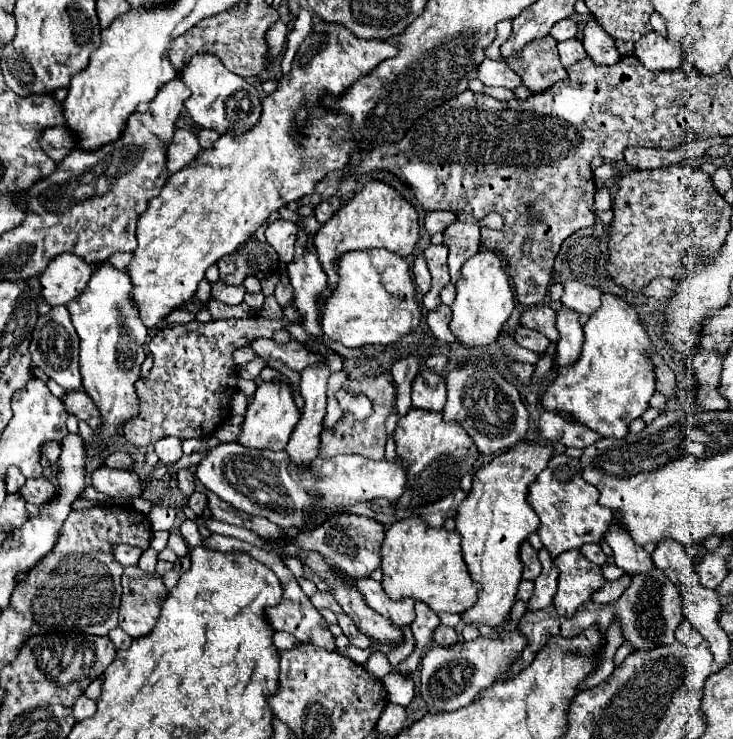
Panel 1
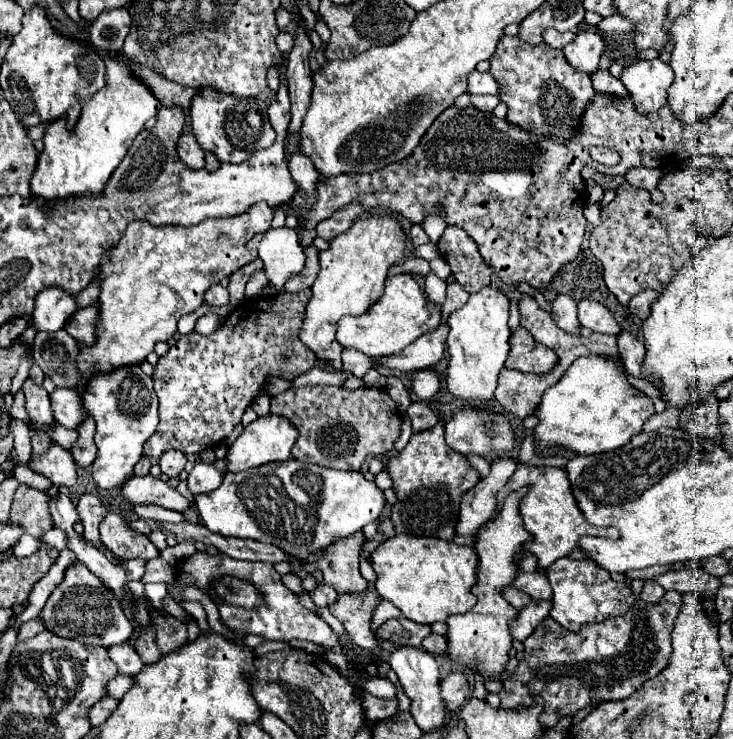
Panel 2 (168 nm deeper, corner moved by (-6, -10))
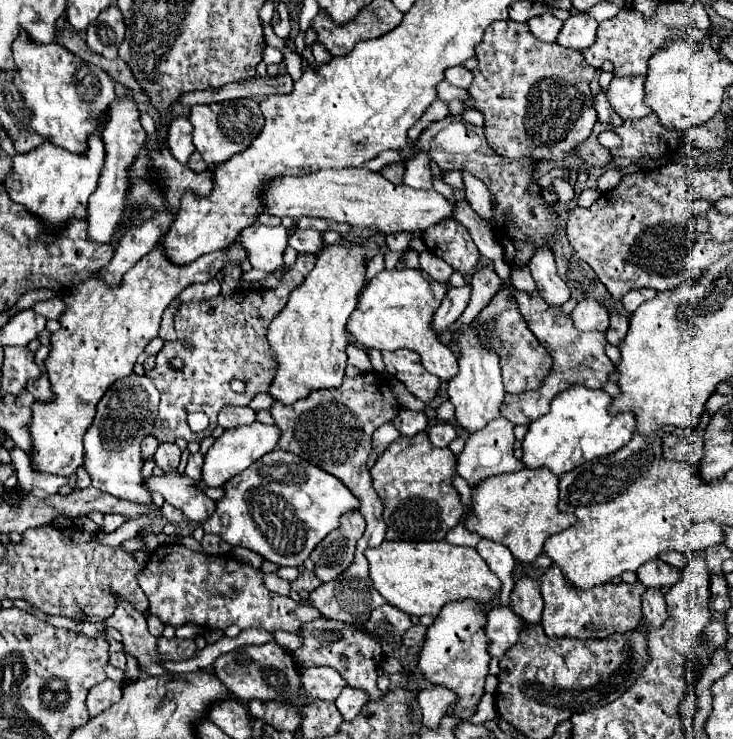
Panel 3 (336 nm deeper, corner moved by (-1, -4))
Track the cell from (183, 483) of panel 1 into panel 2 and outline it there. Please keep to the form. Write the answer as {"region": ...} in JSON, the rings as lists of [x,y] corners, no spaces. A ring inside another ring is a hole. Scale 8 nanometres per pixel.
{"region":[[[196,464],[192,470],[190,470],[190,476],[188,476],[188,488],[192,494],[206,494],[206,492],[212,492],[216,490],[220,484],[222,484],[222,472],[218,472],[214,468],[214,464]]]}

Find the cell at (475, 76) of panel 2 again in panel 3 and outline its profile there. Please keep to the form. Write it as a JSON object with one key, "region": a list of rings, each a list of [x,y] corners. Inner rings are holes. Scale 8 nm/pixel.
{"region":[[[453,66],[453,68],[447,68],[445,80],[447,80],[447,82],[451,82],[453,86],[469,88],[469,86],[471,86],[471,82],[473,82],[473,72],[471,72],[471,70],[467,70],[465,66]]]}

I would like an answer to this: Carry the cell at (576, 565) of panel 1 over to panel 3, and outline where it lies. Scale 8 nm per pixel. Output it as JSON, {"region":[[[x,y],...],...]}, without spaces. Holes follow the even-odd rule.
{"region":[[[559,566],[547,568],[541,576],[541,594],[545,600],[545,610],[541,618],[541,626],[547,636],[577,636],[577,638],[605,638],[613,632],[627,632],[639,626],[641,614],[641,594],[645,586],[641,582],[635,584],[613,584],[605,582],[593,586],[589,590],[575,588],[563,574]]]}

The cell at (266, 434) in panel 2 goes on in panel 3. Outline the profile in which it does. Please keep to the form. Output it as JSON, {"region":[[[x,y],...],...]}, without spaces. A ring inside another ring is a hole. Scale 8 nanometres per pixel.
{"region":[[[253,422],[249,426],[237,426],[237,428],[229,428],[225,430],[215,444],[209,448],[209,452],[205,454],[205,464],[203,464],[203,482],[207,486],[223,486],[223,482],[227,482],[227,478],[233,478],[235,474],[243,472],[247,466],[251,466],[255,460],[259,460],[261,456],[273,452],[277,448],[277,442],[281,438],[281,430],[275,424],[261,424],[261,422]]]}

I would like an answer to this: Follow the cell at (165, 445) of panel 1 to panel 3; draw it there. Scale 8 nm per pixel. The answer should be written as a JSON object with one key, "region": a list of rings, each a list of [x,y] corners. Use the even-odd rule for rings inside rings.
{"region":[[[159,444],[153,460],[157,462],[157,466],[165,472],[171,474],[177,470],[179,460],[181,460],[181,450],[177,444]]]}

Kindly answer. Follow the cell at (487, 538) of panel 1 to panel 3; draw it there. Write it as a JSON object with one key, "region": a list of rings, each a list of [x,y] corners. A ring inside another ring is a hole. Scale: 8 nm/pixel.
{"region":[[[461,600],[443,606],[435,622],[427,628],[427,640],[419,656],[419,672],[433,684],[445,684],[457,694],[457,718],[469,718],[485,692],[485,678],[489,674],[489,646],[491,640],[485,632],[487,604],[477,600]]]}

